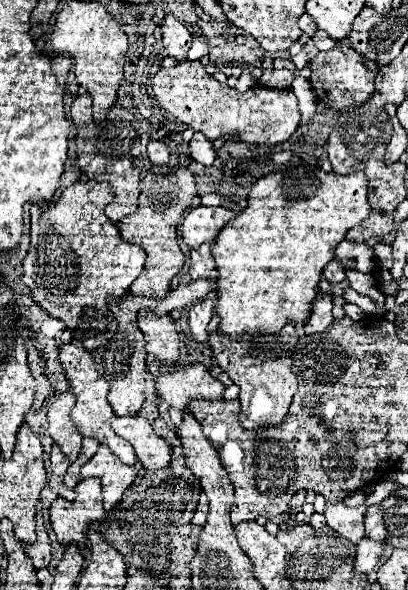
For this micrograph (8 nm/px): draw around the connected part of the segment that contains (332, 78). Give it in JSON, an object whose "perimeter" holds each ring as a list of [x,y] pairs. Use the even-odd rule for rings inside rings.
{"perimeter":[[[346,39],[338,41],[330,51],[318,51],[318,55],[310,61],[310,69],[310,83],[316,97],[336,111],[366,103],[374,95],[374,77],[378,73],[378,65],[372,59],[360,57],[360,53],[356,53]]]}

